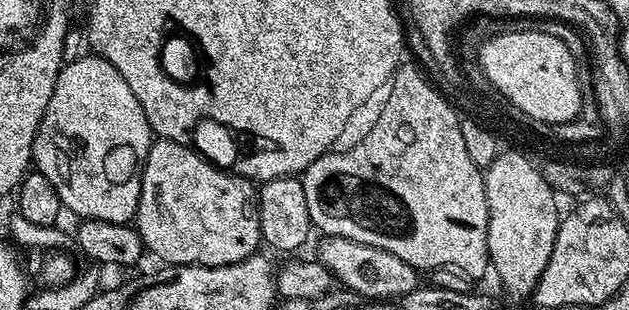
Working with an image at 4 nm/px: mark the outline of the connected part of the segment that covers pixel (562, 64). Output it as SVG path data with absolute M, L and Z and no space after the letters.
M519 29L485 42L477 58L487 80L514 105L515 111L533 118L535 123L561 124L581 112L584 87L578 83L580 66L564 40L556 40L543 30Z

